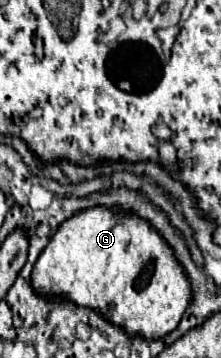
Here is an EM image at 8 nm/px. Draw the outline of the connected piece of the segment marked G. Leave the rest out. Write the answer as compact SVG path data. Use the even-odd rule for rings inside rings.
M106 208L78 212L60 224L58 232L36 260L32 270L32 288L40 290L40 294L72 298L76 306L88 306L90 310L104 314L104 320L114 326L124 326L128 334L144 334L148 342L152 342L152 338L164 338L176 330L190 302L190 282L162 236L152 230L148 222L132 214L112 214Z

